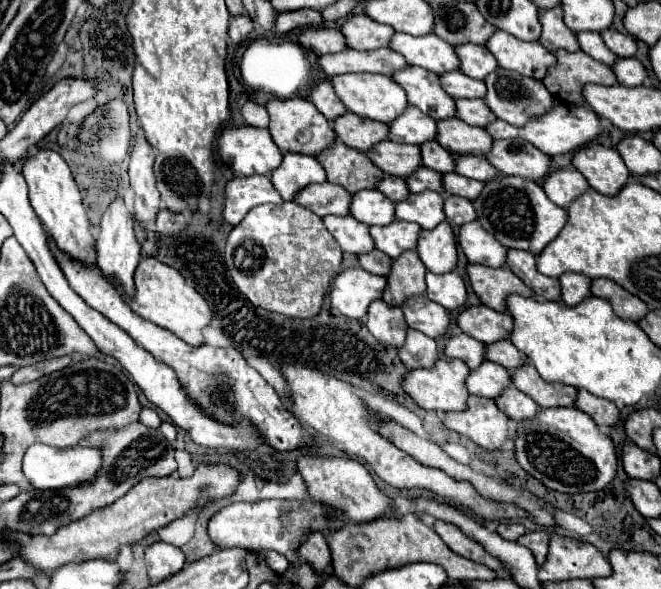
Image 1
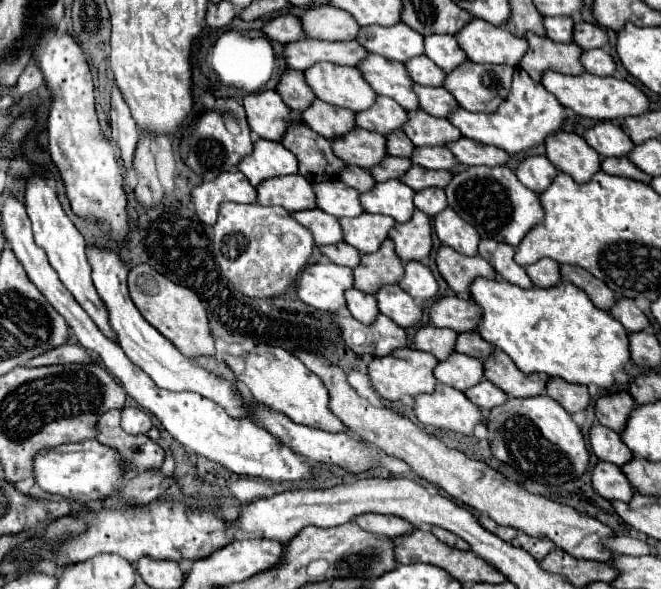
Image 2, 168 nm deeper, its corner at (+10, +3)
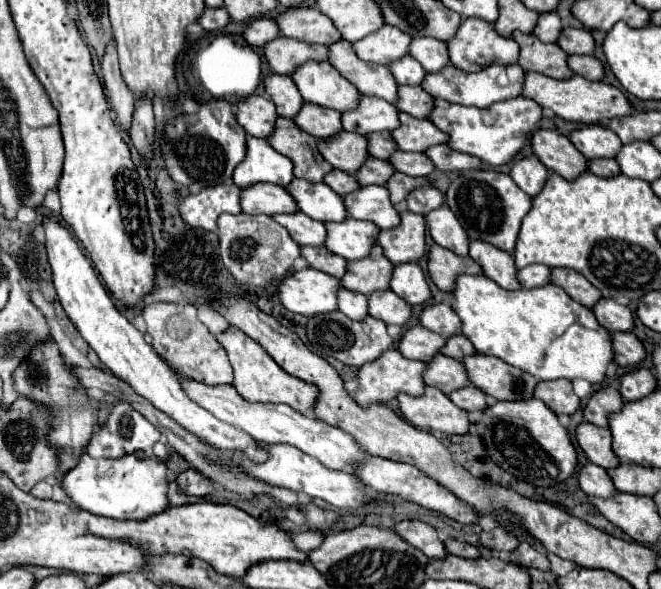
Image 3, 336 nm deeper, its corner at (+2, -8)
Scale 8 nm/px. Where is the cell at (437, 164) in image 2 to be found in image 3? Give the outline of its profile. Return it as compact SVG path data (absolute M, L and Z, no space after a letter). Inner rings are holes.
M397 151L397 155L393 155L393 159L389 159L389 163L411 177L427 177L435 171L435 165L429 157L425 157L425 153L403 153Z

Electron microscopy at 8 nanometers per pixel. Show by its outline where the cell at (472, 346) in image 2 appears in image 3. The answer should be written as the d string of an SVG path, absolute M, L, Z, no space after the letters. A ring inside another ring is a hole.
M455 335L455 337L447 339L447 343L445 343L445 347L441 349L441 353L449 355L449 357L453 357L453 359L457 359L457 361L463 361L465 357L475 355L477 351L475 351L473 343L469 343L469 339L467 339L465 335Z

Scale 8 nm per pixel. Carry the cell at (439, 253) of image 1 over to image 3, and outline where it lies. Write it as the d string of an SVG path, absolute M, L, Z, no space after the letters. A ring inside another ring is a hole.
M401 209L401 227L381 231L377 241L395 265L417 263L425 253L425 217Z

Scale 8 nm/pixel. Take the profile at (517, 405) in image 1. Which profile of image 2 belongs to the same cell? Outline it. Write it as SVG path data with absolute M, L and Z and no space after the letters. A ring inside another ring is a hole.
M481 380L479 384L475 384L475 388L465 390L465 396L479 408L491 410L493 406L499 406L507 400L505 392L499 392L495 384L489 384L489 380Z

